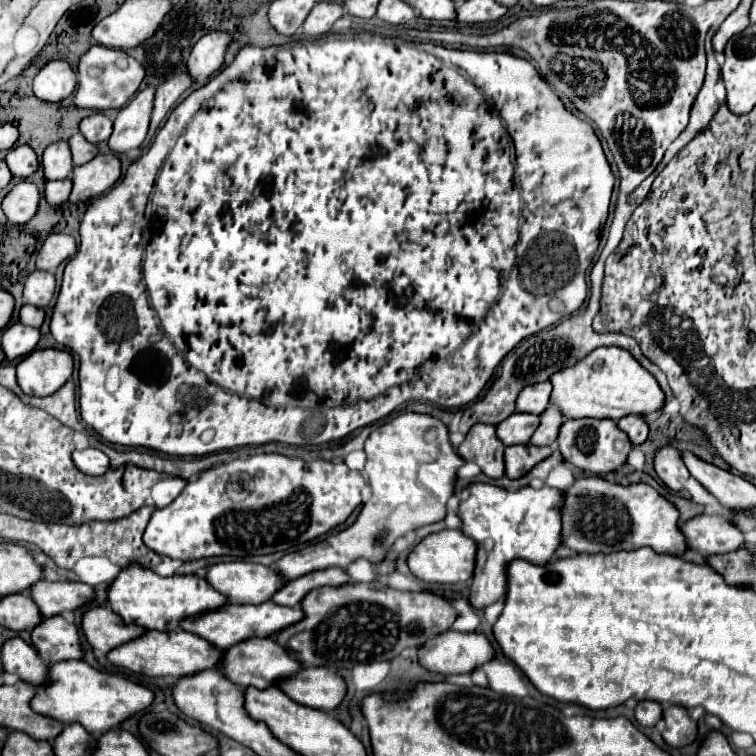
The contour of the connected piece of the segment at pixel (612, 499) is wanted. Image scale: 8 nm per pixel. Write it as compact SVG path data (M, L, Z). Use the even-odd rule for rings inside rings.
M579 477L571 487L563 491L563 505L559 513L563 521L561 545L575 553L613 553L613 551L633 551L639 547L651 547L657 553L671 553L671 555L685 553L685 539L677 527L679 511L653 487L645 483L619 485L609 483L603 477Z

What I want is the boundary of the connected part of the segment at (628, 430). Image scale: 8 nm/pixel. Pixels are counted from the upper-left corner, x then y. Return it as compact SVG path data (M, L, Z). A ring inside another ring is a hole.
M629 415L629 417L623 417L623 419L619 419L617 425L619 425L619 429L629 437L629 441L633 443L633 447L645 443L649 429L647 429L647 423L643 421L641 415Z

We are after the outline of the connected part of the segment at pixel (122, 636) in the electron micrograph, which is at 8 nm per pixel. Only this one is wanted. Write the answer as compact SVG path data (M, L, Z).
M87 607L81 617L81 631L87 637L87 643L101 653L107 653L109 647L119 647L135 637L139 637L145 629L139 625L127 625L117 619L109 607Z

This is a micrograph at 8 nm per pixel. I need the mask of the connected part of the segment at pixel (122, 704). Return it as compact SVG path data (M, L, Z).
M59 661L49 667L47 679L35 691L31 699L31 709L61 723L81 723L89 733L105 733L117 727L123 719L135 715L137 711L151 705L153 693L125 677L101 673L87 665L85 661Z

